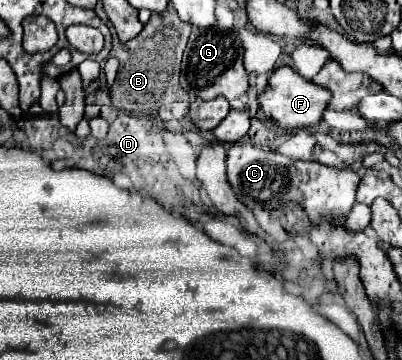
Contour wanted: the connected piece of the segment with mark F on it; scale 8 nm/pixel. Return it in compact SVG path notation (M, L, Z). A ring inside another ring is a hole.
M290 66L276 68L272 72L272 76L268 78L266 90L258 96L260 108L266 114L266 118L272 120L276 126L286 128L286 130L294 130L294 128L302 128L302 126L316 126L320 122L320 116L322 116L328 100L330 100L328 90L324 90L322 86L316 86L314 82L302 78Z

